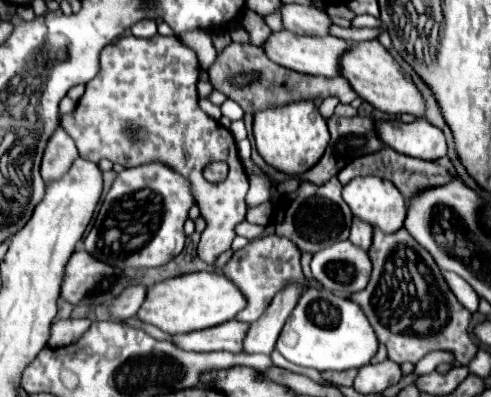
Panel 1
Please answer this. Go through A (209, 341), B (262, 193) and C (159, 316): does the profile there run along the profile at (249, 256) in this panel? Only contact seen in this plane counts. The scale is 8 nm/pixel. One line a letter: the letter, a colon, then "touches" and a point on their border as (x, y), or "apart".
A: touches (242, 321)
B: apart
C: touches (237, 289)

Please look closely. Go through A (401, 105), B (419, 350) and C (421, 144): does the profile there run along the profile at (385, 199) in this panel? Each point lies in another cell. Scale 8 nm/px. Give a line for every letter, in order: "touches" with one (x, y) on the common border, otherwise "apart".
A: apart
B: touches (384, 231)
C: apart

